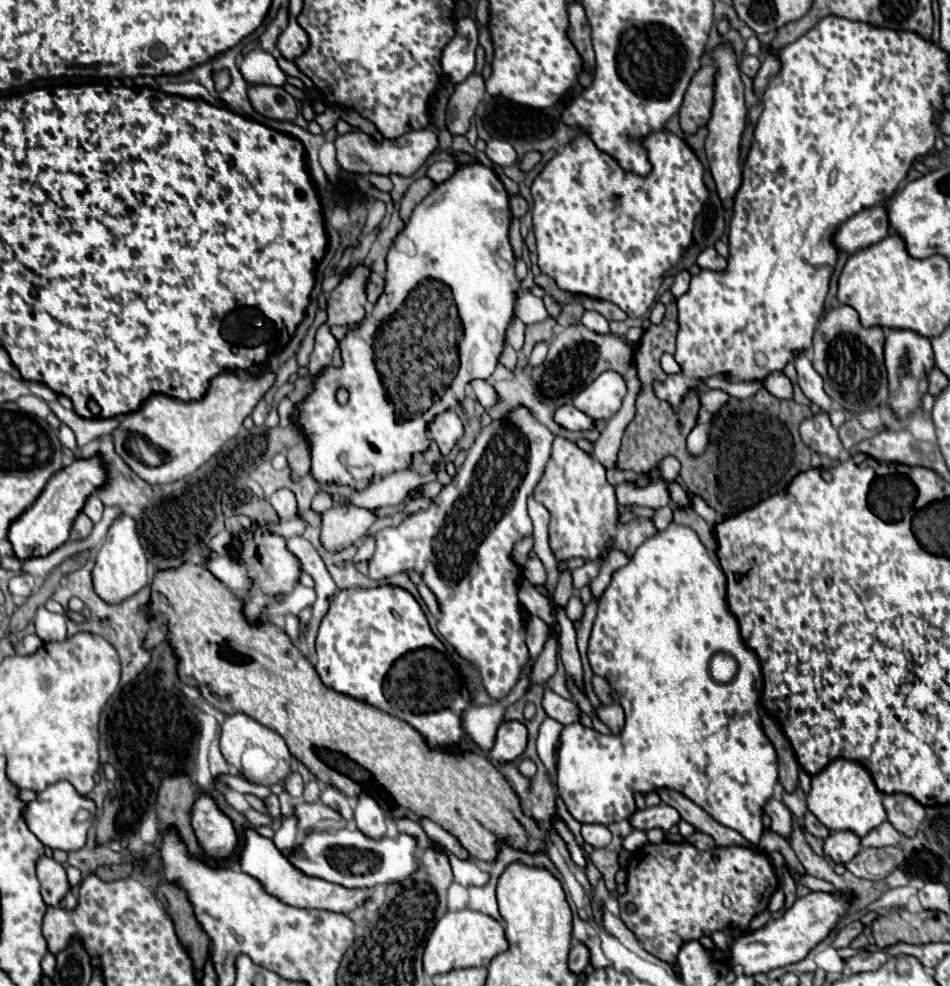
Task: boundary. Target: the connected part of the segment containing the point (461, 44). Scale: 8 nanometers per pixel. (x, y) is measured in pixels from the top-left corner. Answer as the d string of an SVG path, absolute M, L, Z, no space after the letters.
M471 17L457 21L457 35L443 49L441 65L445 77L457 85L467 79L475 69L475 49L477 49L477 25Z

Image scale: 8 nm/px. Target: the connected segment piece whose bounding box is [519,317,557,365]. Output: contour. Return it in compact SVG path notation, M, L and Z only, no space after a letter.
M547 317L543 323L535 323L535 325L527 325L525 327L525 343L523 347L519 349L519 363L527 363L529 355L531 355L531 349L535 343L539 341L549 341L551 337L551 329L557 325L557 321L553 317Z

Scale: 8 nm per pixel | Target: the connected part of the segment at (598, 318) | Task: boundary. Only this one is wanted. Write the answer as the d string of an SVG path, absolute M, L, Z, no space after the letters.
M593 311L593 319L581 319L581 323L583 323L587 329L595 331L595 333L601 333L601 335L611 333L611 329L609 329L609 321L607 321L603 315L595 313L595 311Z

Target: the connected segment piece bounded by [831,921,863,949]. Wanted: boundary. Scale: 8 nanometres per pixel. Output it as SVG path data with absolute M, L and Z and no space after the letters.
M853 921L853 923L849 923L849 925L845 925L837 935L835 935L835 939L833 939L833 943L831 943L831 947L833 949L839 949L839 947L847 947L851 941L853 941L853 937L857 937L859 933L861 933L861 929L863 929L863 925L859 923L859 921Z

